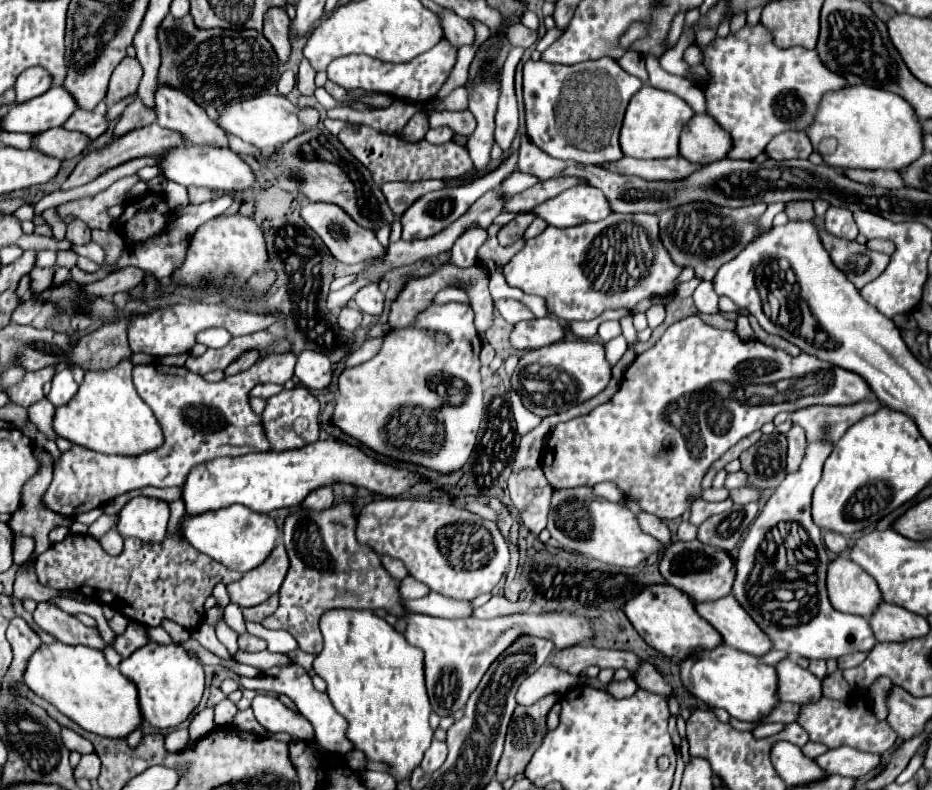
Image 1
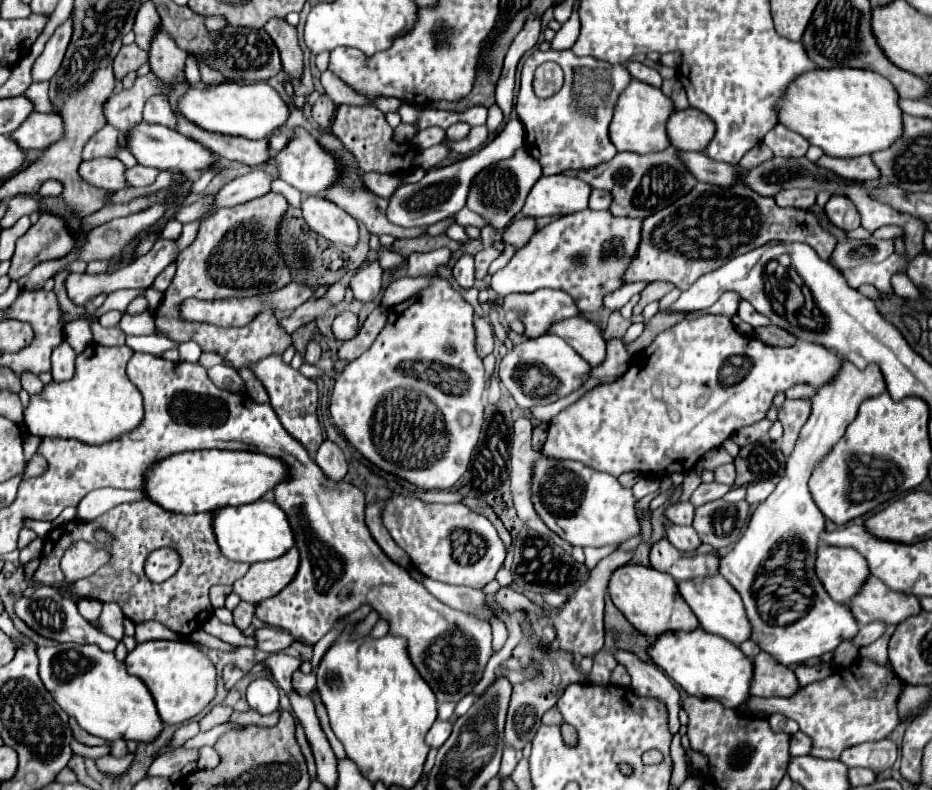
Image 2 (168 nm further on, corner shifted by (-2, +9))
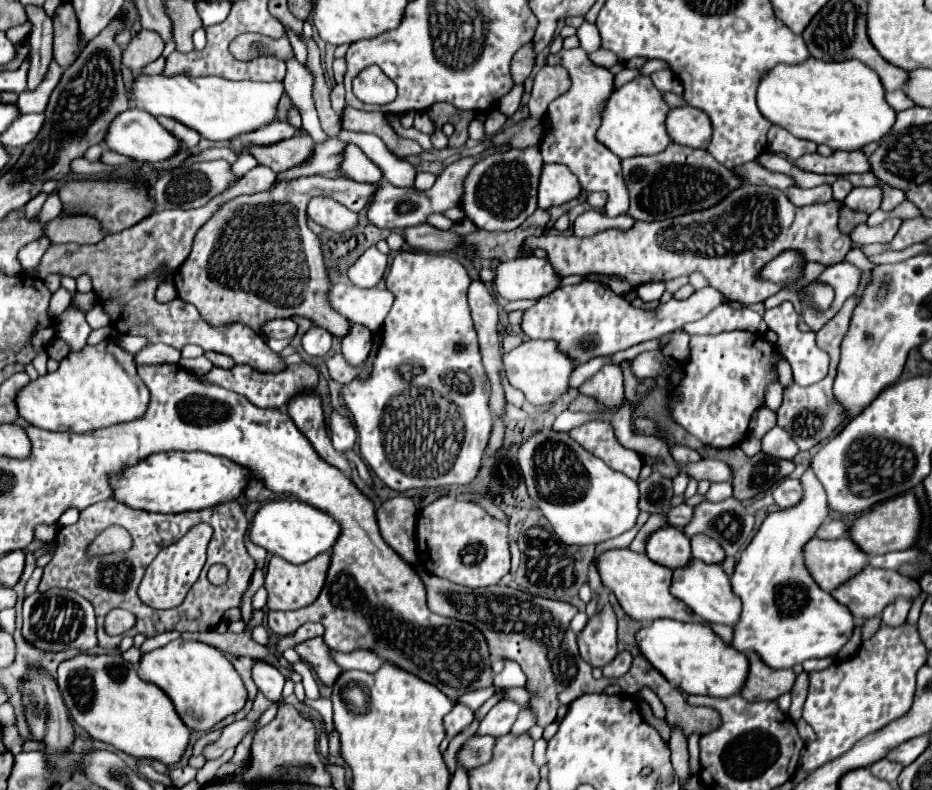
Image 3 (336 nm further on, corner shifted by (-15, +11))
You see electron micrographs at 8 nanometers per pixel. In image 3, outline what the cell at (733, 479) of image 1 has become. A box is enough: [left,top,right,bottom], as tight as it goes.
[680,459,732,481]

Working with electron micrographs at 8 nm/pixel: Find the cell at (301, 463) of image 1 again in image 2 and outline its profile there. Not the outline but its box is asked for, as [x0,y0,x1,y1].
[143,449,289,515]

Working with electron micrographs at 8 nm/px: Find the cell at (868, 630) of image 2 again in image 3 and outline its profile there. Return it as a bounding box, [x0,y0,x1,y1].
[882,601,910,627]

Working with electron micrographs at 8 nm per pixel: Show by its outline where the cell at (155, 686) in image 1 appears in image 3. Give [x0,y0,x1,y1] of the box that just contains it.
[138,639,246,731]

